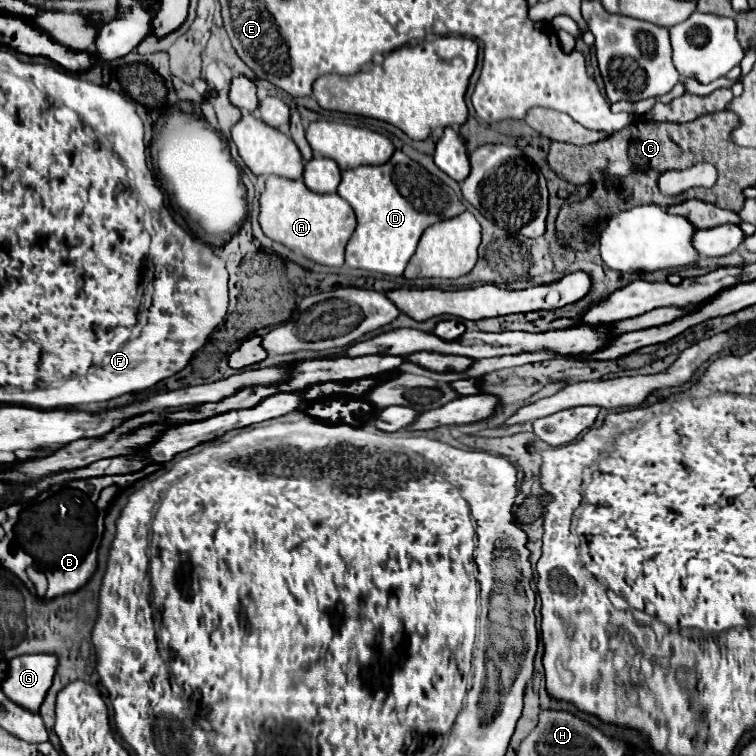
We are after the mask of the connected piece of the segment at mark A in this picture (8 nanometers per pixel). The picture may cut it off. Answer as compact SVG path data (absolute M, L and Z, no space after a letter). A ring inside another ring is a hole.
M268 177L266 189L260 197L260 225L266 237L290 249L298 249L304 257L320 265L342 267L344 247L356 229L356 215L338 193L318 195L310 191L302 181Z

